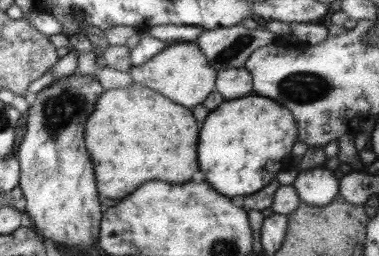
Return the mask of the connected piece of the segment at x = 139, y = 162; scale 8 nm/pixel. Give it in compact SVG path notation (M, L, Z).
M136 82L128 87L105 90L98 98L93 114L85 123L86 143L90 143L90 155L94 155L94 173L98 181L98 191L108 199L124 199L136 187L148 179L186 183L198 171L196 163L196 141L198 141L198 121L190 108L176 105L166 96Z

